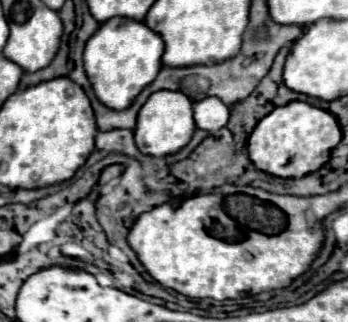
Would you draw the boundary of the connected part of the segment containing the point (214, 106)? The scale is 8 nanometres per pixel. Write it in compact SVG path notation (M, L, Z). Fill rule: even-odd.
M208 96L206 100L194 102L194 122L198 128L206 132L218 132L228 122L228 106L222 104L222 100Z

